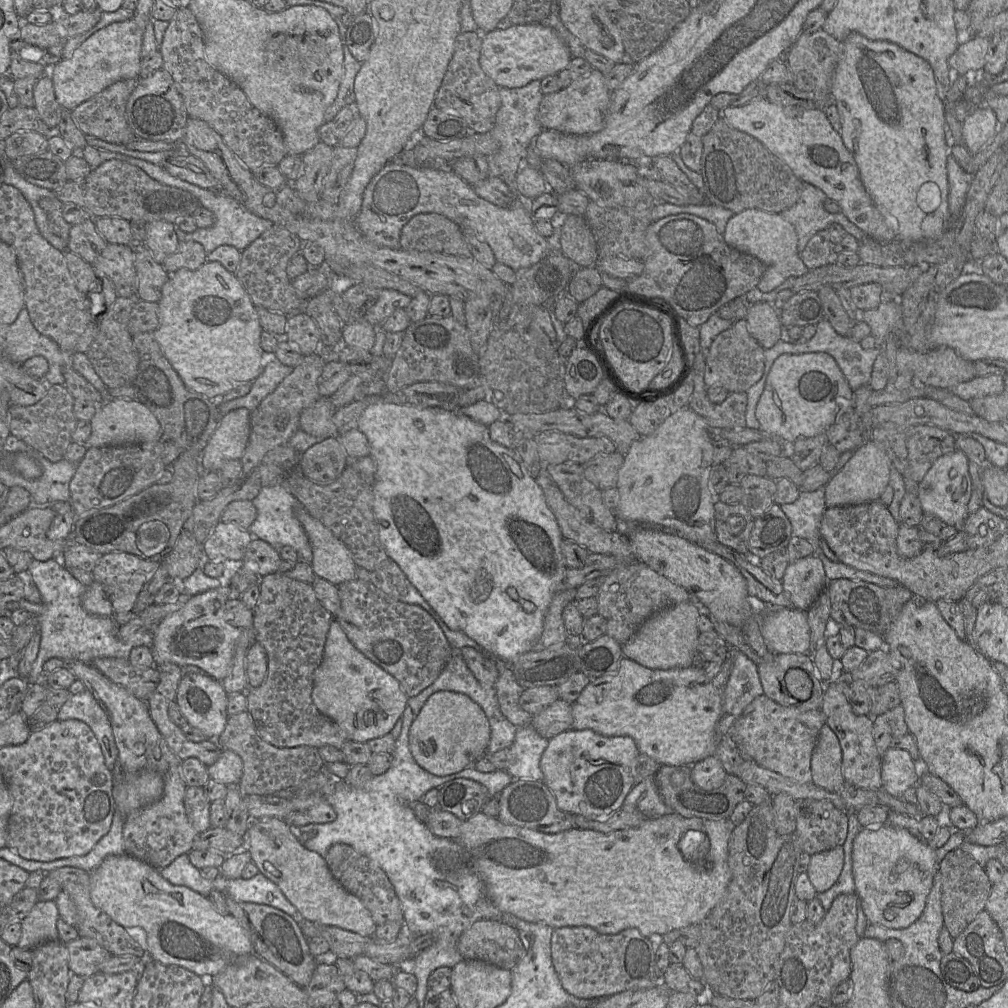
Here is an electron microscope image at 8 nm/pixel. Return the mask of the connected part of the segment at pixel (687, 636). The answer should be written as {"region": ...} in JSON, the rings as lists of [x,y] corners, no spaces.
{"region":[[[691,600],[655,612],[622,645],[623,656],[650,669],[668,670],[692,666],[700,633],[697,627],[699,616],[700,607]]]}

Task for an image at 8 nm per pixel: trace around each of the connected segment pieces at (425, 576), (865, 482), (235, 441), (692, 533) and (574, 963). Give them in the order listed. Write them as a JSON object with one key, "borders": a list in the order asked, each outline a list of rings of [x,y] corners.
{"borders":[[[[373,399],[359,418],[358,428],[367,437],[370,456],[376,463],[373,483],[373,512],[380,541],[390,559],[395,561],[408,580],[451,630],[461,631],[495,657],[511,664],[520,655],[533,650],[541,636],[544,618],[554,594],[563,591],[567,566],[561,552],[563,536],[556,518],[536,480],[529,474],[523,460],[513,449],[494,442],[488,426],[455,410],[440,407],[416,407]]],[[[869,440],[855,450],[853,456],[838,473],[830,477],[825,485],[826,507],[859,505],[879,500],[889,483],[891,466],[892,462],[887,453]]],[[[239,408],[222,416],[200,454],[202,472],[218,472],[229,460],[240,460],[250,434],[250,411]]],[[[689,406],[677,409],[651,435],[634,441],[625,455],[624,463],[618,472],[616,485],[620,499],[613,512],[617,519],[646,525],[662,525],[673,529],[690,542],[731,563],[734,562],[735,550],[721,544],[715,533],[714,503],[718,496],[713,496],[709,488],[713,451],[712,429],[705,419]]],[[[588,926],[553,930],[552,962],[562,987],[580,999],[603,999],[624,991],[655,987],[662,982],[657,970],[655,941],[629,928],[617,934],[600,934]]]]}

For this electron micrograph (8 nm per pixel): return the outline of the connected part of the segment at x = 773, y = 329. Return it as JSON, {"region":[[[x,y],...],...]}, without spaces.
{"region":[[[768,302],[750,305],[745,320],[748,332],[764,349],[773,347],[780,340],[782,324]]]}

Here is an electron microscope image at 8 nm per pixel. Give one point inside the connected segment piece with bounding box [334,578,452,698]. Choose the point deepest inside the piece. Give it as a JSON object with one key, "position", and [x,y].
{"position":[403,639]}

